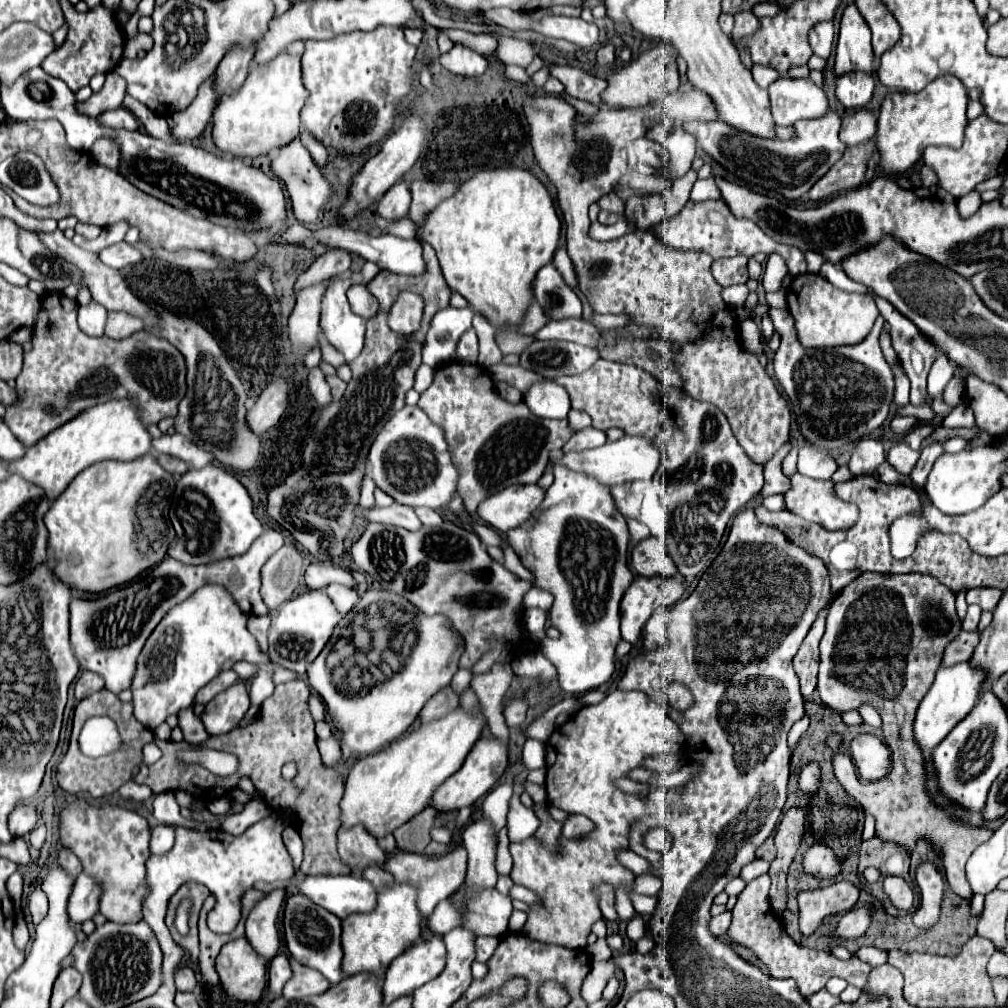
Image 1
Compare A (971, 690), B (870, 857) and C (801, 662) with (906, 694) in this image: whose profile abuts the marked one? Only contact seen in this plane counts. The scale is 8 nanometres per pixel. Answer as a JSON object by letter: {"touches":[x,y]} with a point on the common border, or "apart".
{"A":{"touches":[917,710]},"B":{"touches":[893,841]},"C":{"touches":[819,644]}}

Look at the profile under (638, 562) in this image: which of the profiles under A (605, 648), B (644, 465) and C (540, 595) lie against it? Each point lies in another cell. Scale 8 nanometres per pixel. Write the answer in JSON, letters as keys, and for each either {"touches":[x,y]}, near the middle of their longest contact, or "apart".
{"A":{"touches":[628,562]},"B":"apart","C":"apart"}

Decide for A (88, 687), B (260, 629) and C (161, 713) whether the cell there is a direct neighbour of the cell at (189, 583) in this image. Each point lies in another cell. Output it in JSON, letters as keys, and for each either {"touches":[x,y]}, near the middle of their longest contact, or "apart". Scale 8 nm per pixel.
{"A":{"touches":[95,673]},"B":{"touches":[259,614]},"C":{"touches":[180,603]}}

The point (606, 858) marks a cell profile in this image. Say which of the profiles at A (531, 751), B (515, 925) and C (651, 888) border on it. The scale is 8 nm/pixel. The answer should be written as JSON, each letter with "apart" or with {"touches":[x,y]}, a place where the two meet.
{"A":{"touches":[544,755]},"B":{"touches":[525,921]},"C":{"touches":[642,893]}}

